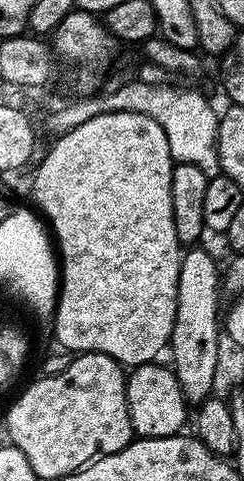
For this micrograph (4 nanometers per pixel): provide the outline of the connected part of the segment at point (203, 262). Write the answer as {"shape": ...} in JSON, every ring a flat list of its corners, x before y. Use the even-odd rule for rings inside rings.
{"shape":[[191,246,182,253,179,261,179,281,177,282,177,314,171,331,170,367,173,369,177,382,181,386,181,394,187,399,188,405,197,406,205,402,207,397,216,391,215,375,219,372,219,336,221,340,221,308,219,312,219,288,221,292,221,268,203,249,203,246]]}

